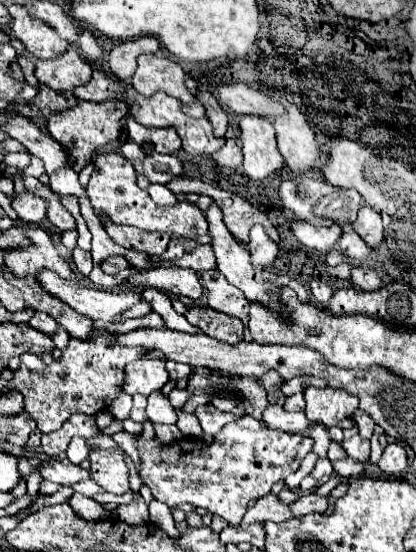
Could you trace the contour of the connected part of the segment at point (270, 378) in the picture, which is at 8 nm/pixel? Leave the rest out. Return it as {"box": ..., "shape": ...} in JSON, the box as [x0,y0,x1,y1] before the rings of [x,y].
{"box":[258,371,284,393],"shape":[[[268,371],[266,375],[262,375],[262,379],[258,379],[258,383],[266,389],[266,393],[276,393],[276,391],[280,391],[284,379],[276,371]]]}

